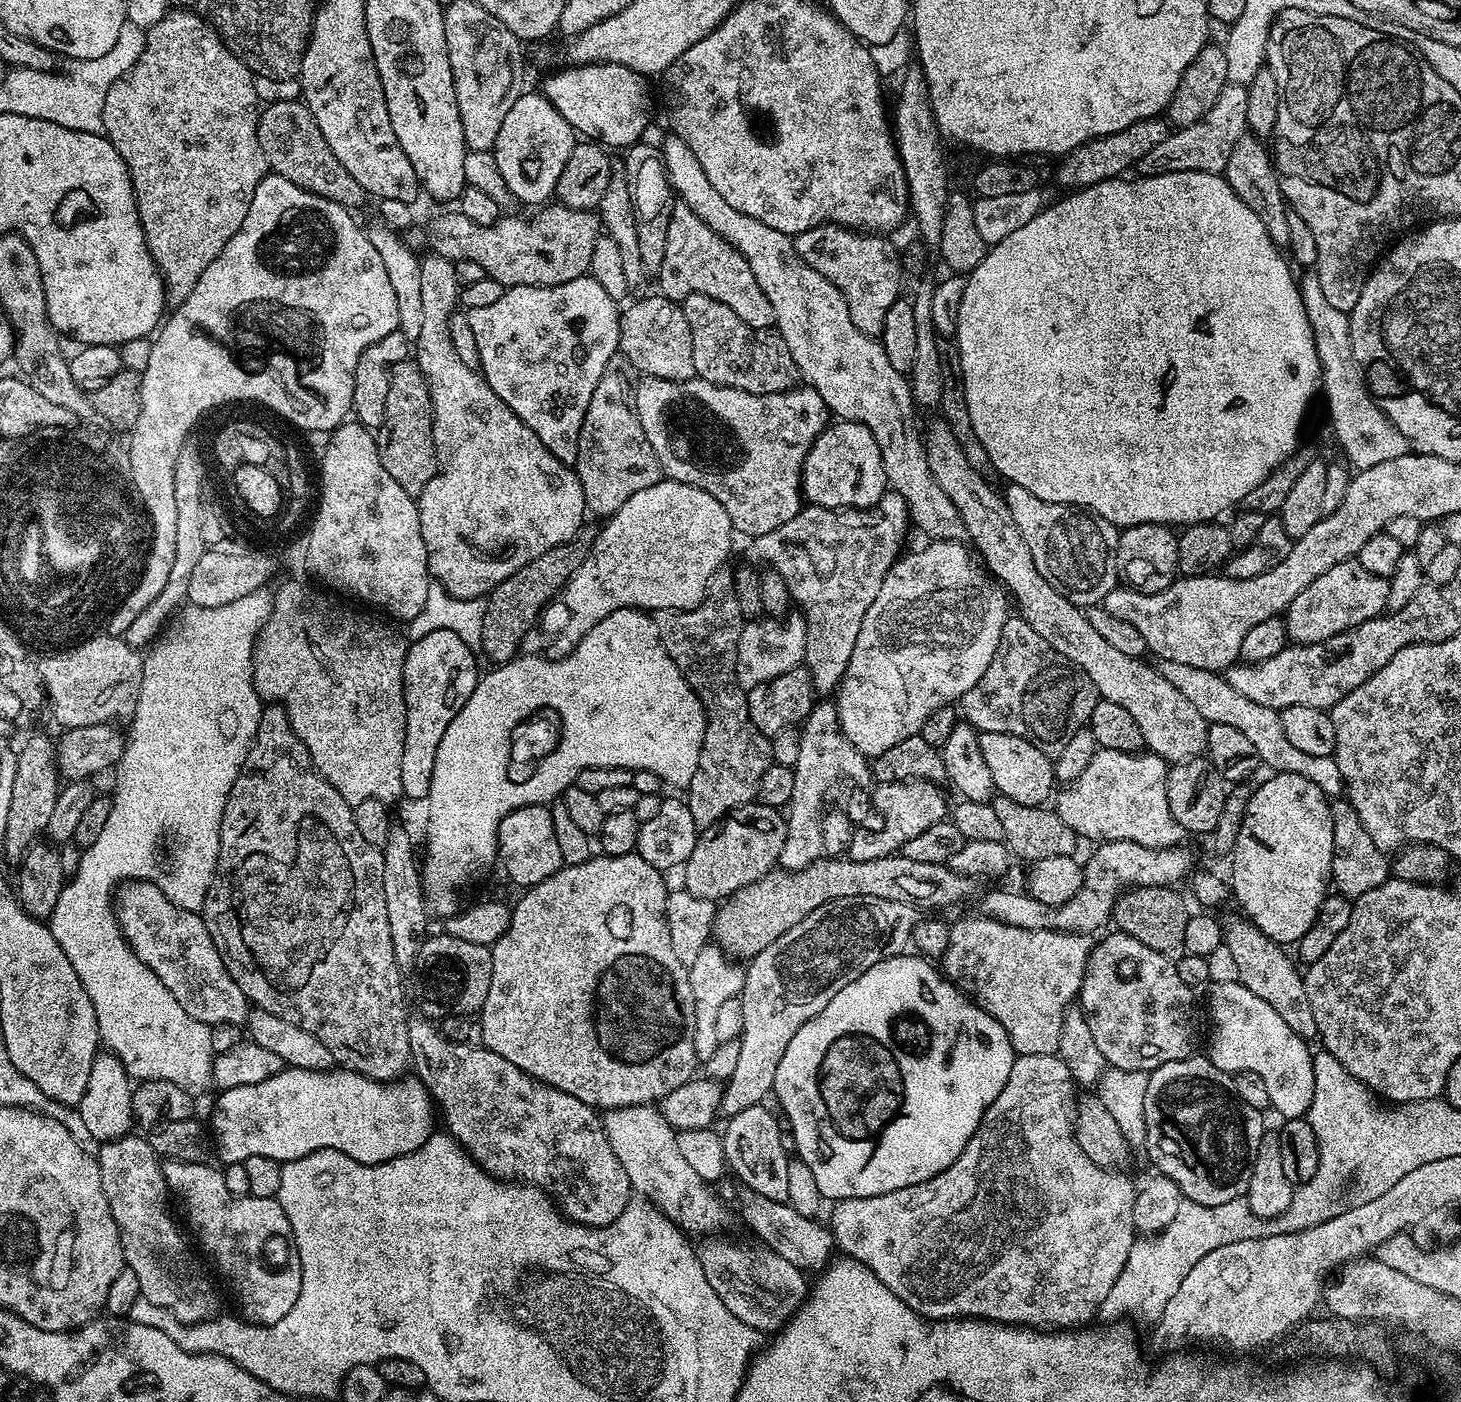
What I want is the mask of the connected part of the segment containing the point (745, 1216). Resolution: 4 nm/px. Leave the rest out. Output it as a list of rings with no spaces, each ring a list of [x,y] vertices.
[[[743,1187],[738,1196],[740,1216],[743,1222],[761,1239],[765,1247],[774,1250],[776,1254],[790,1262],[803,1272],[810,1270],[823,1271],[833,1257],[832,1248],[836,1243],[831,1231],[813,1217],[798,1214],[787,1201],[779,1201],[759,1195],[749,1187]]]

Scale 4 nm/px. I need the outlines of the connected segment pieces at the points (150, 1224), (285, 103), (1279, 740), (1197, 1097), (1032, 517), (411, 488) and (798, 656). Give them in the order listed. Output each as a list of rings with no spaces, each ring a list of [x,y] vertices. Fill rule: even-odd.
[[[129,1134],[117,1140],[103,1141],[95,1158],[98,1162],[98,1174],[102,1174],[102,1190],[106,1194],[106,1202],[110,1202],[112,1217],[118,1226],[124,1263],[138,1277],[140,1295],[154,1302],[154,1306],[170,1310],[170,1314],[174,1314],[174,1318],[183,1324],[196,1324],[200,1320],[213,1319],[217,1315],[216,1292],[212,1289],[207,1274],[200,1269],[199,1262],[192,1257],[192,1252],[188,1249],[171,1210],[168,1209],[170,1193],[161,1157],[156,1155],[156,1151],[143,1135]]]
[[[299,99],[271,101],[260,113],[256,133],[258,146],[262,146],[262,154],[266,154],[266,162],[275,175],[310,190],[312,194],[330,198],[346,209],[357,210],[363,206],[366,201],[364,188],[358,186],[350,170],[346,170],[346,166],[334,158],[334,150],[330,150],[310,110]]]
[[[1160,660],[1158,671],[1164,675],[1166,682],[1174,686],[1174,690],[1182,690],[1186,698],[1190,698],[1191,704],[1198,709],[1198,714],[1209,724],[1221,724],[1222,726],[1234,726],[1240,733],[1246,734],[1250,742],[1254,742],[1258,749],[1258,758],[1261,765],[1273,773],[1285,772],[1286,774],[1302,774],[1302,778],[1310,778],[1318,790],[1322,790],[1329,798],[1340,798],[1345,795],[1342,770],[1338,770],[1338,762],[1332,756],[1317,758],[1315,754],[1305,754],[1296,749],[1286,738],[1282,731],[1280,713],[1270,706],[1262,706],[1259,702],[1253,702],[1246,698],[1240,691],[1234,690],[1230,682],[1221,673],[1210,670],[1198,670],[1194,666],[1182,666],[1182,662],[1170,662]]]
[[[1193,1054],[1185,1060],[1166,1062],[1148,1073],[1146,1086],[1146,1138],[1143,1147],[1159,1175],[1170,1178],[1178,1186],[1181,1197],[1202,1206],[1222,1206],[1222,1202],[1247,1197],[1258,1146],[1266,1125],[1265,1113],[1238,1098],[1232,1081],[1233,1073],[1218,1070],[1204,1054]]]
[[[1008,484],[1005,489],[1004,501],[1010,514],[1014,514],[1014,522],[1018,522],[1018,530],[1022,530],[1022,538],[1026,538],[1026,546],[1030,546],[1038,574],[1070,602],[1096,606],[1104,601],[1106,594],[1118,584],[1116,551],[1120,532],[1116,525],[1071,504],[1046,502],[1017,484]]]
[[[415,359],[403,360],[392,367],[390,391],[386,393],[386,414],[382,418],[382,426],[375,429],[374,435],[378,458],[382,458],[382,466],[386,466],[390,478],[394,478],[394,482],[398,482],[398,486],[402,486],[406,494],[419,498],[422,490],[426,490],[426,482],[434,478],[438,465],[430,390]]]
[[[792,610],[779,618],[752,618],[744,624],[742,634],[738,638],[738,658],[736,659],[736,680],[740,687],[747,690],[754,686],[762,686],[762,682],[770,682],[770,678],[778,678],[778,674],[786,674],[786,670],[794,670],[804,664],[806,654],[806,622],[799,611]]]

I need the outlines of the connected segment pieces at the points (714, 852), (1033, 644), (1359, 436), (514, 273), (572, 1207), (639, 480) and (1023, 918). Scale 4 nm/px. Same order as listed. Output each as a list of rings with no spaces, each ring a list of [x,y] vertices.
[[[759,802],[744,804],[732,813],[712,824],[699,833],[694,854],[682,865],[684,872],[683,891],[694,894],[694,898],[706,898],[713,902],[723,902],[733,896],[738,890],[758,882],[767,872],[773,871],[779,865],[784,844],[788,841],[788,821],[777,809]]]
[[[1012,614],[1002,626],[998,650],[990,666],[986,666],[986,674],[966,690],[958,708],[977,732],[1026,738],[1026,742],[1054,758],[1078,730],[1086,727],[1097,699],[1094,682],[1086,678],[1083,670],[1070,658],[1062,658],[1020,615]]]
[[[1308,270],[1299,277],[1298,283],[1302,302],[1306,306],[1306,318],[1310,318],[1310,326],[1314,334],[1314,344],[1320,359],[1320,382],[1322,396],[1328,399],[1328,420],[1332,423],[1332,432],[1348,458],[1347,463],[1359,470],[1378,466],[1378,462],[1390,462],[1390,458],[1398,458],[1409,451],[1410,445],[1404,436],[1390,422],[1390,418],[1381,410],[1372,398],[1364,383],[1364,371],[1354,358],[1354,346],[1350,346],[1349,313],[1337,310],[1324,297],[1322,285],[1318,283],[1315,271]]]
[[[559,202],[533,212],[536,212],[533,216],[504,214],[492,224],[479,224],[470,222],[459,210],[452,210],[434,217],[428,229],[419,226],[407,229],[406,241],[413,250],[421,250],[429,244],[435,255],[453,262],[478,262],[484,275],[505,288],[558,286],[585,275],[590,266],[590,254],[594,254],[594,242],[602,232],[599,215],[595,211],[574,210]]]
[[[409,1015],[408,1037],[415,1079],[421,1080],[432,1095],[442,1124],[448,1127],[445,1128],[447,1135],[455,1138],[489,1176],[501,1182],[523,1182],[540,1188],[558,1201],[559,1211],[567,1219],[588,1228],[604,1228],[613,1224],[622,1210],[626,1210],[634,1198],[632,1183],[630,1178],[626,1178],[626,1170],[622,1170],[622,1162],[618,1162],[606,1138],[604,1122],[597,1109],[572,1094],[533,1080],[518,1070],[514,1062],[506,1062],[502,1054],[494,1054],[479,1043],[450,1042],[450,1038],[443,1036],[439,1027],[426,1016]]]
[[[617,354],[606,370],[602,370],[602,378],[598,378],[598,386],[594,386],[594,395],[590,398],[590,406],[586,406],[586,418],[582,418],[582,430],[578,434],[574,471],[580,479],[585,509],[601,518],[613,516],[622,502],[638,494],[638,490],[654,486],[662,478],[654,446],[650,446],[650,438],[646,438],[646,430],[642,430],[642,422],[638,422],[634,384],[628,381],[624,368],[626,361]]]
[[[1109,840],[1101,843],[1092,852],[1089,860],[1083,861],[1084,881],[1082,890],[1070,898],[1070,902],[1062,902],[1062,906],[1046,906],[1042,902],[1033,900],[1031,896],[1020,892],[1006,892],[996,890],[988,892],[980,900],[979,911],[983,915],[998,922],[1006,922],[1010,926],[1018,926],[1022,930],[1054,930],[1055,932],[1078,932],[1081,934],[1095,933],[1095,928],[1100,928],[1109,923],[1112,907],[1115,906],[1117,898],[1130,888],[1141,888],[1142,886],[1174,886],[1178,880],[1187,877],[1193,871],[1192,856],[1187,852],[1187,847],[1177,846],[1174,848],[1151,848],[1150,846],[1138,846],[1138,842],[1122,842],[1121,840]]]

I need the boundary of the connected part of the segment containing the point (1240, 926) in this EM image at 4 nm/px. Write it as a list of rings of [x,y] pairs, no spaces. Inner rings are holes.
[[[1239,918],[1223,925],[1223,944],[1234,953],[1234,959],[1238,966],[1238,982],[1246,986],[1262,1002],[1266,1002],[1279,1016],[1306,1041],[1311,1041],[1316,1036],[1314,1026],[1314,1010],[1310,1010],[1310,998],[1306,998],[1306,986],[1301,969],[1296,969],[1297,961],[1287,956],[1285,949],[1275,944],[1258,926],[1254,926],[1251,920]],[[1296,963],[1296,964],[1295,964]]]

